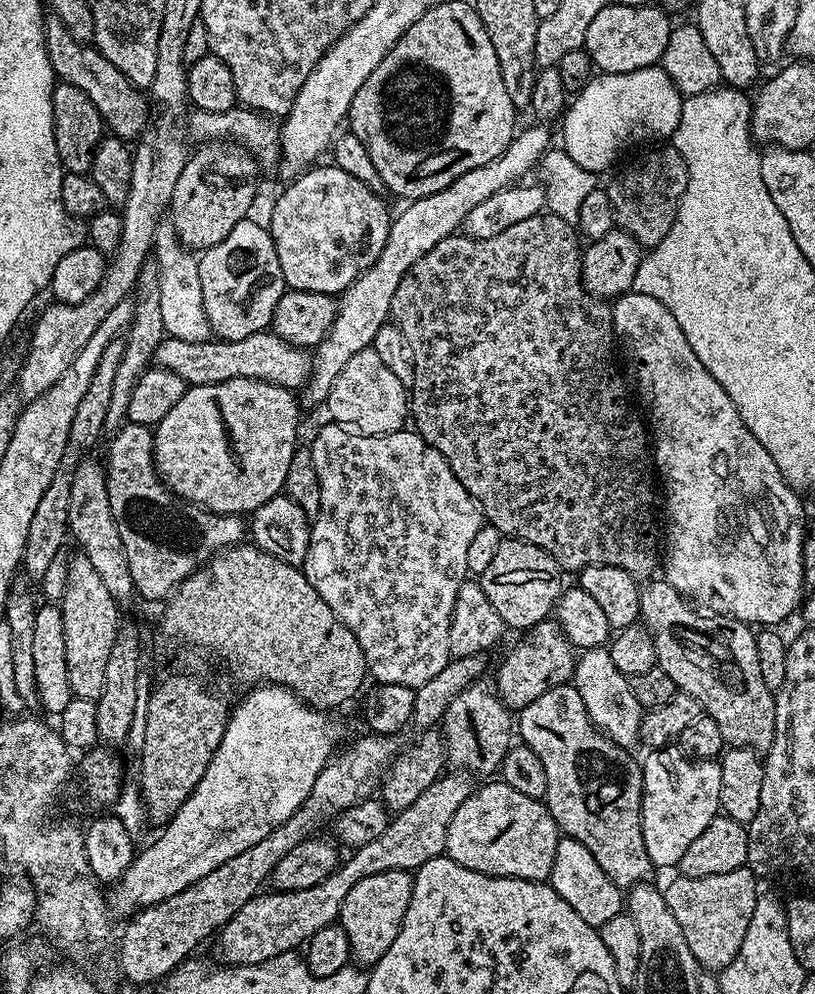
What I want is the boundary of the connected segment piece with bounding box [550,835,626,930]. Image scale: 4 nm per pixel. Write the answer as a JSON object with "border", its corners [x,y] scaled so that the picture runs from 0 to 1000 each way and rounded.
{"border":[[[688,840],[685,855],[680,855],[680,871],[675,882],[677,894],[704,914],[704,920],[714,924],[723,934],[736,935],[748,924],[753,924],[763,916],[768,909],[767,898],[748,883],[744,883],[744,875],[734,871],[734,866],[714,847],[704,843]]]}

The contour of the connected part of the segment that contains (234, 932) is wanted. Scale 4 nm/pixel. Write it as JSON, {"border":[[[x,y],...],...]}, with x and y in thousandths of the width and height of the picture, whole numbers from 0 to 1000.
{"border":[[[541,780],[539,785],[525,792],[523,799],[517,799],[503,811],[498,811],[498,815],[485,818],[474,835],[459,843],[459,847],[436,854],[428,860],[432,862],[428,865],[426,862],[416,874],[390,887],[390,891],[364,897],[329,895],[310,901],[307,907],[302,907],[302,911],[297,911],[297,915],[292,915],[292,920],[287,920],[287,924],[282,924],[282,928],[277,928],[264,939],[263,947],[275,957],[274,969],[280,972],[325,970],[344,958],[367,955],[377,951],[378,946],[390,940],[390,936],[395,936],[395,932],[416,927],[420,907],[425,907],[429,891],[444,887],[444,883],[454,883],[454,879],[469,879],[474,875],[506,877],[528,867],[528,863],[546,860],[552,823],[557,823],[557,815],[562,815],[562,811],[567,811],[567,807],[572,807],[582,795],[582,789],[573,785],[573,780],[550,780]]]}

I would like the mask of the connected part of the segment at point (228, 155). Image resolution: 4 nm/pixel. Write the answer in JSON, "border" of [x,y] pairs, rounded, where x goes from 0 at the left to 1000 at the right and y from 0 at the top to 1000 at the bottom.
{"border":[[[279,143],[252,144],[243,153],[237,152],[223,176],[213,187],[209,206],[209,224],[221,244],[244,256],[258,247],[267,247],[292,223],[306,216],[314,201],[314,172],[317,166],[306,153]]]}

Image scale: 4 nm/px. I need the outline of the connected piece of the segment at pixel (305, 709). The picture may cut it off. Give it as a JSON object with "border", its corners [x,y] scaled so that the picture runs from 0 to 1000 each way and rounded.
{"border":[[[342,688],[314,690],[306,696],[309,697],[296,706],[294,713],[281,719],[272,746],[233,803],[228,803],[226,810],[200,830],[198,837],[201,838],[188,849],[173,852],[150,883],[131,894],[130,908],[139,919],[161,924],[177,913],[213,903],[213,899],[228,895],[243,887],[243,883],[253,883],[253,879],[272,871],[272,867],[282,867],[282,863],[297,859],[297,855],[307,855],[312,847],[321,847],[321,843],[346,831],[346,827],[375,807],[385,783],[390,783],[409,764],[413,756],[412,728],[401,715],[383,712]]]}

